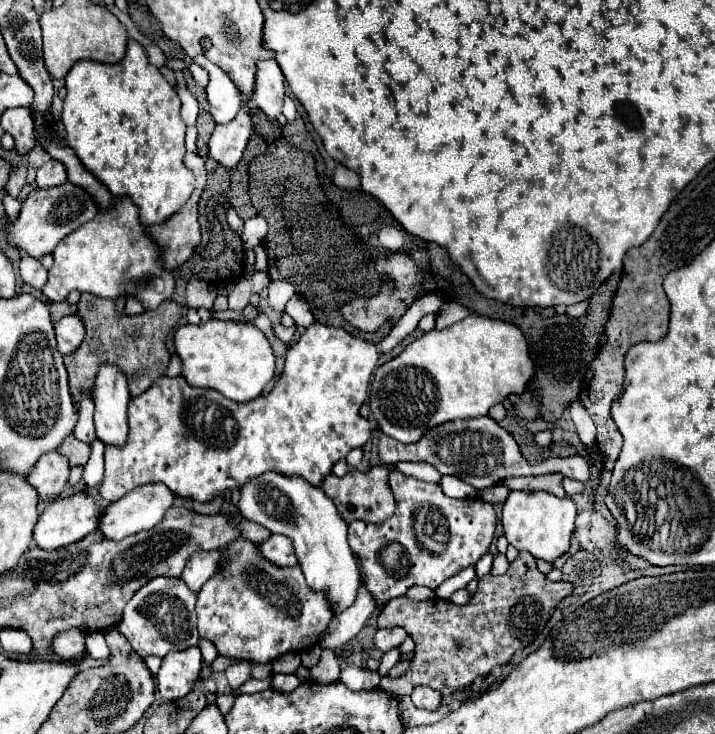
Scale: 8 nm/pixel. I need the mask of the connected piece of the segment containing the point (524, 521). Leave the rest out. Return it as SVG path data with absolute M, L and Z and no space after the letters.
M511 491L503 503L501 523L507 541L519 551L529 551L535 559L553 563L567 553L575 529L577 505L571 497L559 499L547 491Z

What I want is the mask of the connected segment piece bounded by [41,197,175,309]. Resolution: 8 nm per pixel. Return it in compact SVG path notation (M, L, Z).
M129 197L117 199L115 207L99 211L91 223L67 235L67 239L55 247L53 257L49 279L41 289L49 301L65 301L73 289L105 299L115 299L129 291L147 309L155 309L161 301L173 297L173 275L159 263L159 247L155 247L145 227L139 223L137 207Z

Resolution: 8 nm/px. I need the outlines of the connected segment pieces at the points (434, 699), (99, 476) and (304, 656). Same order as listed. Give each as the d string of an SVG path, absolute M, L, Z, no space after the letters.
M417 687L411 693L411 699L413 699L415 707L427 709L427 711L435 711L441 705L441 693L431 687Z
M99 441L91 443L91 455L84 466L82 480L87 487L97 487L103 481L103 451L105 447Z
M315 645L315 647L311 647L311 649L307 649L307 651L303 651L301 653L301 665L303 667L307 667L307 669L311 669L311 667L315 667L317 665L317 661L319 661L319 657L321 657L321 647L319 645Z

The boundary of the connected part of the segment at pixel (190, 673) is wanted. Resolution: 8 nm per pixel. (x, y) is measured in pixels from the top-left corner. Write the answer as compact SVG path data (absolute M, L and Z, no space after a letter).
M191 647L189 651L167 653L157 673L159 693L169 701L181 699L193 689L199 675L201 675L199 647Z

